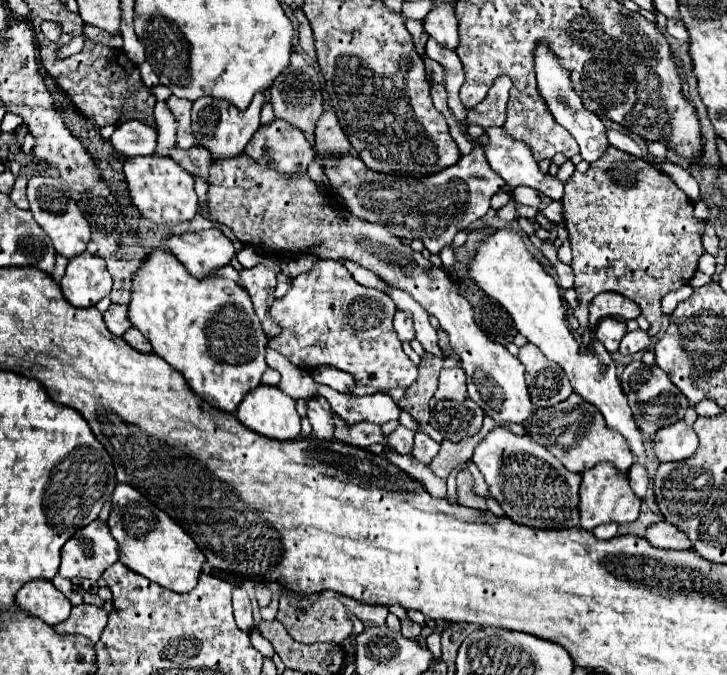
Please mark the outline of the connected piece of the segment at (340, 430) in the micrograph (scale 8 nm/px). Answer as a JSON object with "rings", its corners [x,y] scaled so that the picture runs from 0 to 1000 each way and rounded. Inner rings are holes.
{"rings":[[[458,616],[458,625],[461,625],[461,649],[466,655],[486,658],[491,664],[508,664],[516,655],[521,655],[527,661],[532,658],[530,655],[530,643],[527,643],[527,637],[524,637],[521,628],[497,625],[497,628],[477,631],[466,616]]]}

